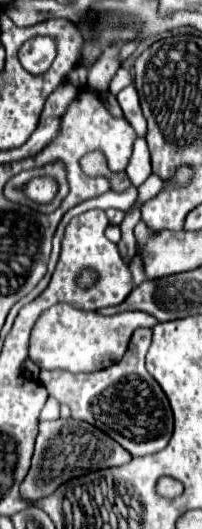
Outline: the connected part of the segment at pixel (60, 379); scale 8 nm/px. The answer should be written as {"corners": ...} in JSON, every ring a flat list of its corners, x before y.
{"corners":[[136,330,128,346,128,362,122,360,118,366,110,366,102,372,72,374,64,370,42,370,40,382,48,394,62,404,68,404,74,420,84,420,110,438,114,438,132,456,148,456,160,452,170,440,172,410,166,394,156,380,148,380,144,368,144,356,152,342,152,330]]}

